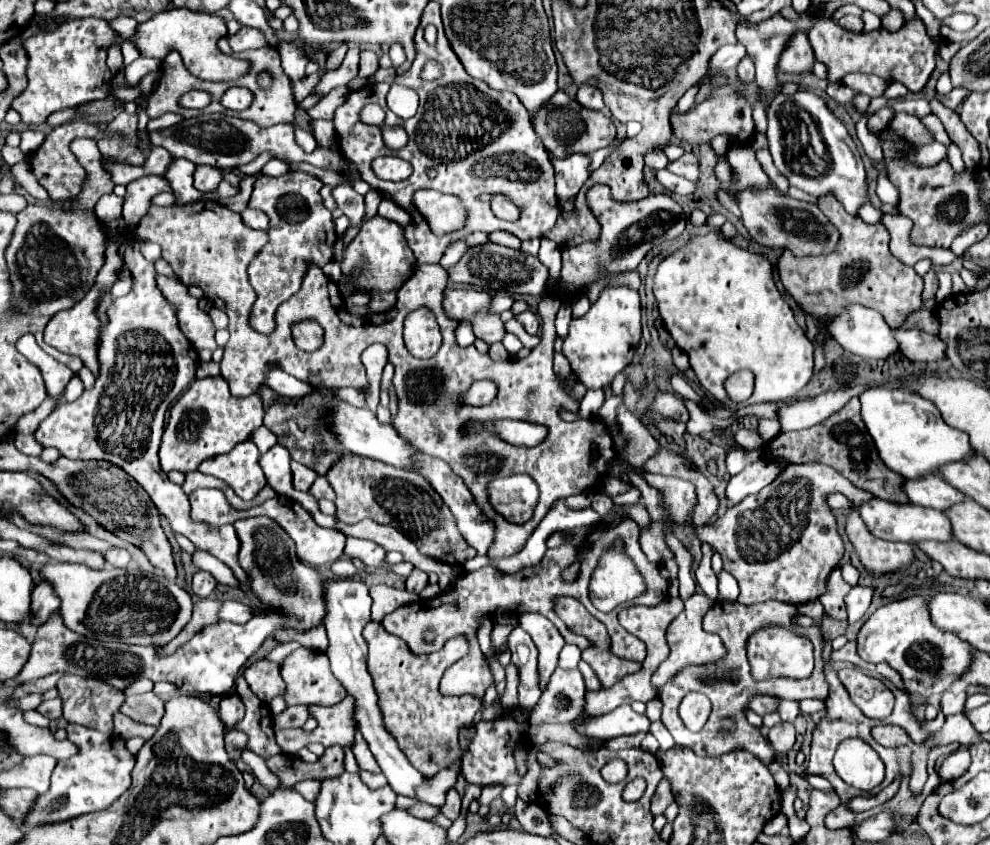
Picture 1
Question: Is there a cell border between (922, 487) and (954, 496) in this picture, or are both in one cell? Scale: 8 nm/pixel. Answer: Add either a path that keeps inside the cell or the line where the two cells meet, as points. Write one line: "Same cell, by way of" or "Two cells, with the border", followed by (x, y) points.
Same cell, by way of (938, 492)

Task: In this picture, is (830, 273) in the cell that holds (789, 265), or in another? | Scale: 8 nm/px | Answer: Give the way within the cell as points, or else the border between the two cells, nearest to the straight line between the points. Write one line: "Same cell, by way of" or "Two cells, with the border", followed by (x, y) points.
Same cell, by way of (809, 266)

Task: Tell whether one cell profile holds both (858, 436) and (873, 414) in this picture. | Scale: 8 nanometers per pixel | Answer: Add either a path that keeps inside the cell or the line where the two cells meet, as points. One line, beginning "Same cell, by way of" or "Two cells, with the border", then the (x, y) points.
Two cells, with the border (858, 397), (861, 401), (863, 422), (869, 434), (873, 437), (879, 456), (883, 459), (887, 468), (894, 470), (906, 479)

